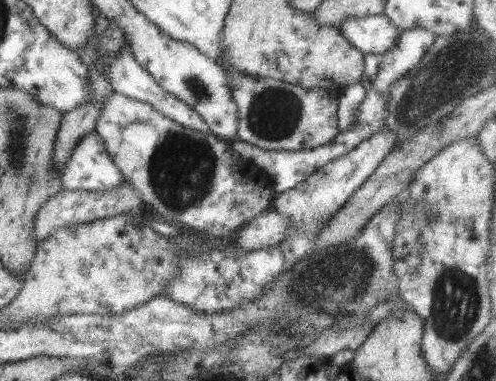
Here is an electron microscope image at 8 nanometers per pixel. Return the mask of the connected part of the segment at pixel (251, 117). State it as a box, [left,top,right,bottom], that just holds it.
[224,69,340,150]

